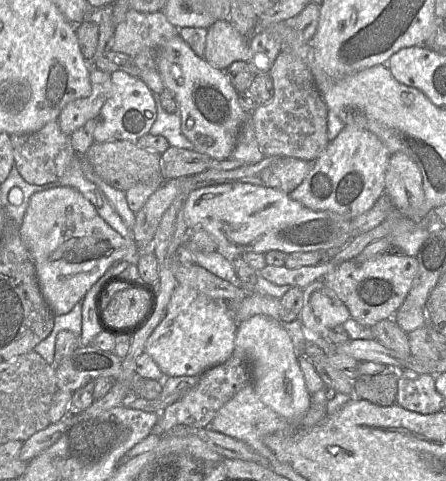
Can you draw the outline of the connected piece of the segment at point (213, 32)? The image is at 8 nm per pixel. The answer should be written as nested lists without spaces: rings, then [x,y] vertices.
[[[220,20],[214,23],[207,32],[206,38],[206,48],[203,58],[214,68],[226,71],[226,69],[236,61],[244,61],[247,62],[249,58],[249,49],[250,49],[250,41],[244,39],[244,37],[235,29],[235,27],[225,20]]]

